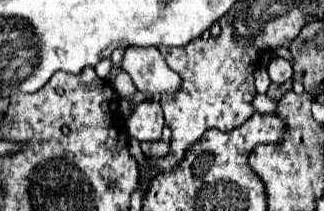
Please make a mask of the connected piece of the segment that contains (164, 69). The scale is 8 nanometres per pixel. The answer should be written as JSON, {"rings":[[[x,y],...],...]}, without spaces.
{"rings":[[[126,47],[120,67],[132,77],[138,91],[156,95],[180,87],[180,75],[166,65],[156,47]]]}

